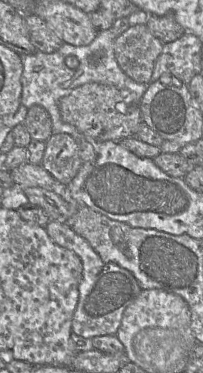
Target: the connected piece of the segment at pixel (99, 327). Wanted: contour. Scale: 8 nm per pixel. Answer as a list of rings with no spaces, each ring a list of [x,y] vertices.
[[[50,220],[45,229],[54,243],[73,251],[82,262],[82,279],[72,319],[72,332],[89,339],[102,335],[116,335],[124,310],[142,290],[133,274],[115,263],[103,262],[90,244],[66,223]]]

